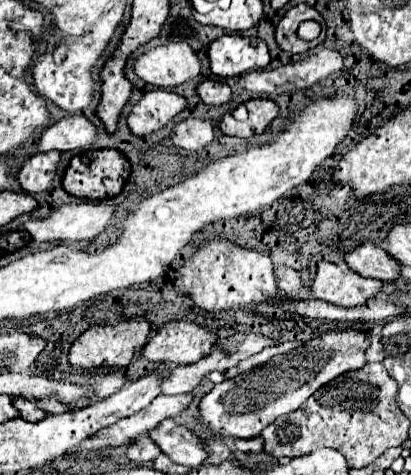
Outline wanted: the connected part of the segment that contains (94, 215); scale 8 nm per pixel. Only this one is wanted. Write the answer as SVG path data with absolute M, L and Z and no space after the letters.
M81 201L81 203L69 203L59 209L53 209L43 219L29 219L23 223L23 229L31 235L37 243L49 243L49 241L89 241L95 239L109 223L113 215L113 209L105 201Z

